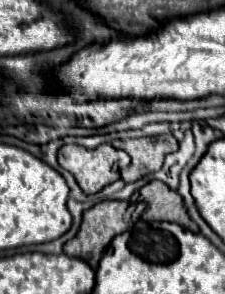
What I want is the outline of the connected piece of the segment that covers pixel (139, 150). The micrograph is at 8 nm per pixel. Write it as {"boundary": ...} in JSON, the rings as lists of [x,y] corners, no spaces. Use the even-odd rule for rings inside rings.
{"boundary":[[[163,134],[153,138],[115,140],[115,148],[121,148],[131,156],[131,164],[125,170],[121,170],[121,180],[127,184],[143,178],[145,174],[157,172],[163,166],[165,156],[177,150],[177,142],[171,134]]]}

